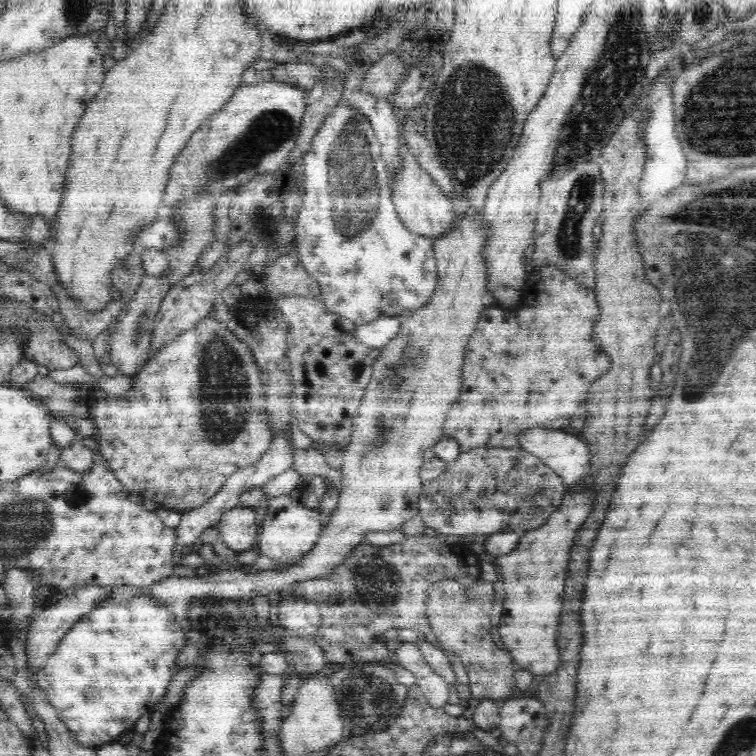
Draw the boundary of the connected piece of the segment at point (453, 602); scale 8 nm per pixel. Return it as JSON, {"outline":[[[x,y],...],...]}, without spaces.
{"outline":[[[481,578],[471,585],[462,585],[455,580],[440,580],[430,586],[427,594],[426,616],[440,648],[458,656],[468,673],[471,696],[480,701],[507,699],[514,686],[516,664],[498,643],[491,625],[494,598],[494,585]]]}

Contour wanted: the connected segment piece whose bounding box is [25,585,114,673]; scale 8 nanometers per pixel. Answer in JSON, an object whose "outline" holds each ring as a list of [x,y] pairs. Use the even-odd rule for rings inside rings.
{"outline":[[[86,585],[77,589],[72,595],[60,597],[58,602],[48,606],[41,613],[36,613],[31,620],[25,640],[26,672],[39,673],[46,666],[48,658],[54,654],[62,636],[78,622],[80,617],[88,614],[100,601],[104,600],[113,588],[114,586]]]}

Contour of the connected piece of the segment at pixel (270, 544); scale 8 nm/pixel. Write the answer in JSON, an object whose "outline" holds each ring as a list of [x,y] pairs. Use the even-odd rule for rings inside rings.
{"outline":[[[290,495],[271,498],[261,511],[261,531],[256,541],[260,555],[273,561],[290,564],[293,560],[303,559],[314,548],[323,529],[324,515],[314,509],[303,507],[294,501]]]}

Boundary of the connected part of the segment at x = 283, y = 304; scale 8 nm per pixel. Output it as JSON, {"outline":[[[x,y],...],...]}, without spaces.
{"outline":[[[280,295],[275,302],[287,324],[287,358],[293,381],[293,416],[298,418],[300,429],[314,442],[345,450],[351,442],[357,410],[370,382],[373,373],[371,366],[379,356],[380,348],[358,342],[355,322],[329,311],[320,296]]]}

